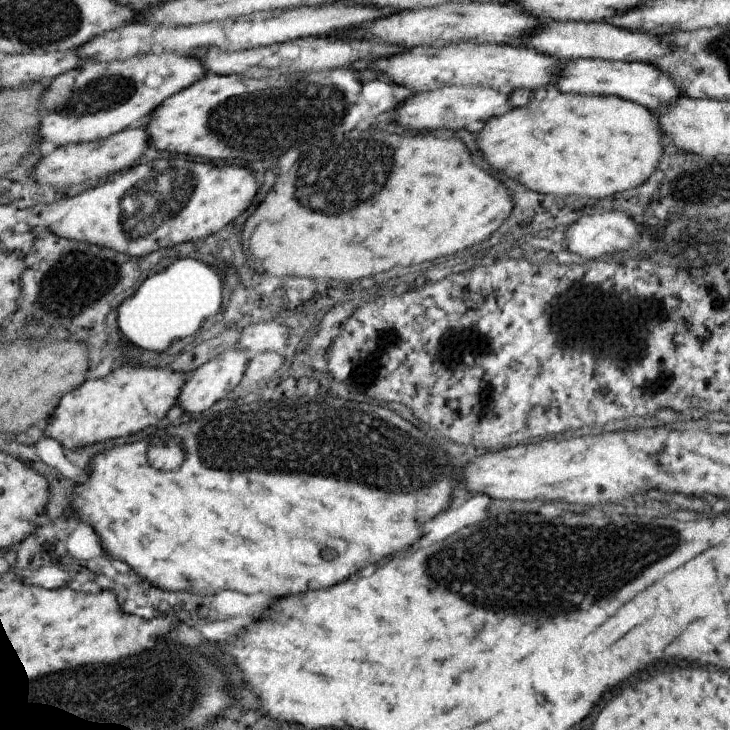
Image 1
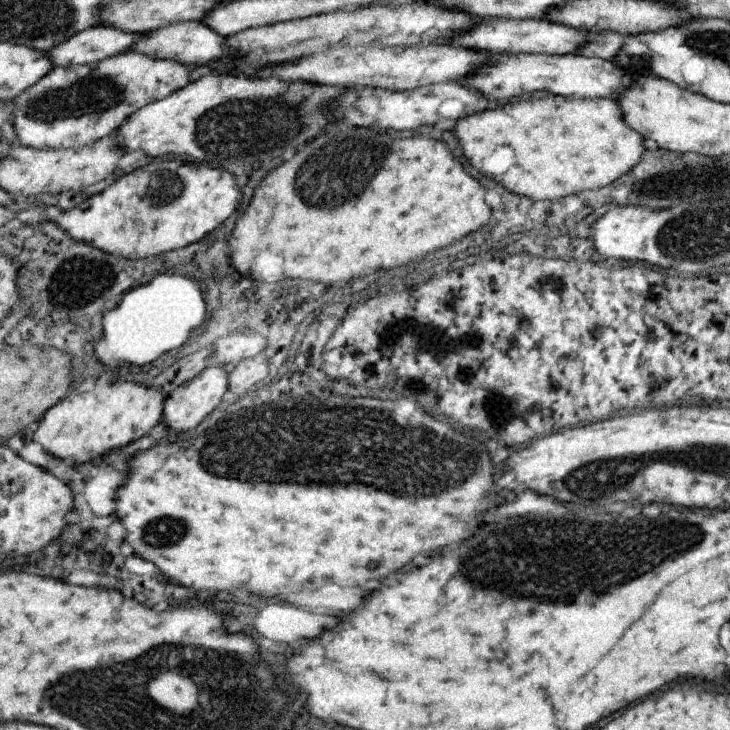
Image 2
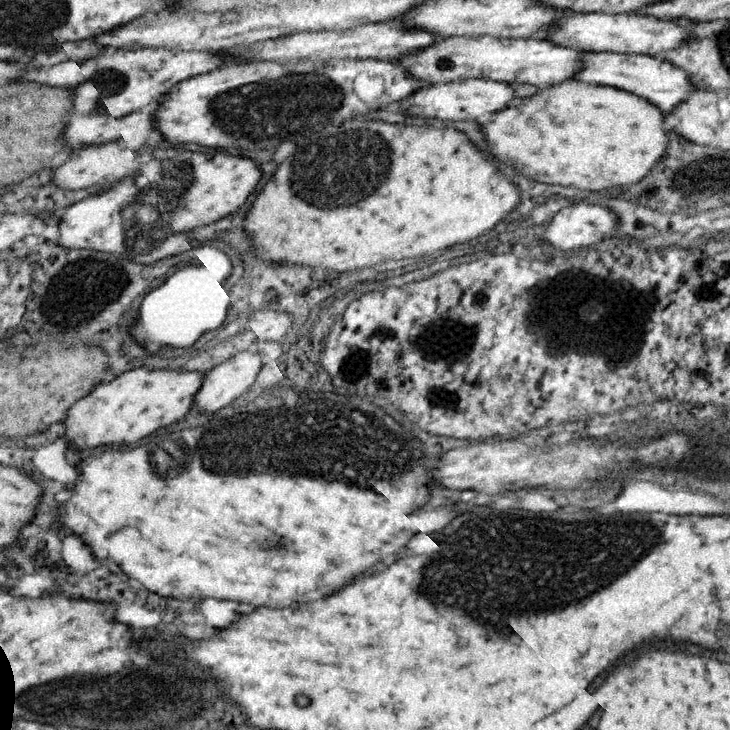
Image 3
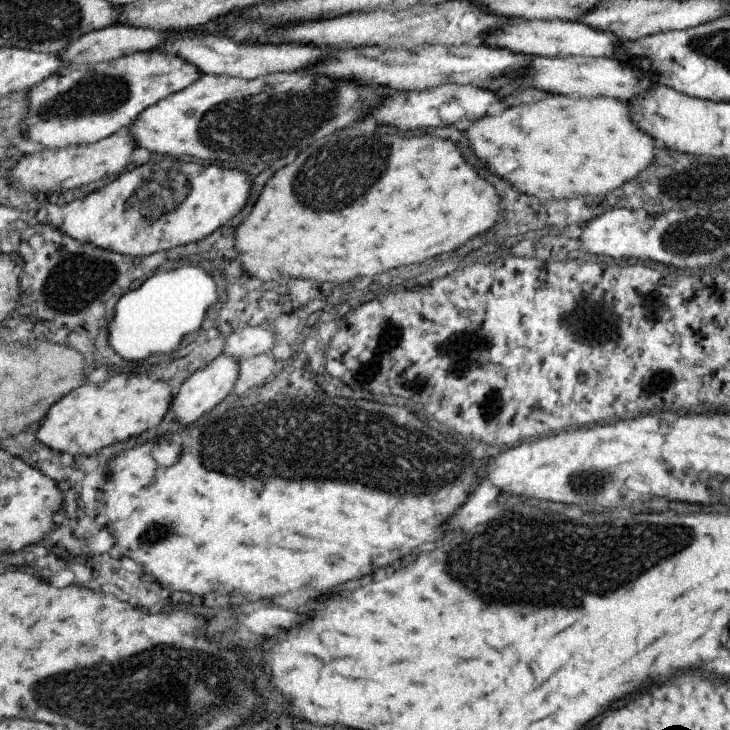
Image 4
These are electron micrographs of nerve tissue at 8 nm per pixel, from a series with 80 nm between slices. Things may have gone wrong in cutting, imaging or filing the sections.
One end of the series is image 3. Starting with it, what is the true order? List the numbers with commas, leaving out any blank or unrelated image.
3, 1, 4, 2

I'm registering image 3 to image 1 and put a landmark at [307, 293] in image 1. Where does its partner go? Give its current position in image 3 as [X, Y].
[300, 285]

